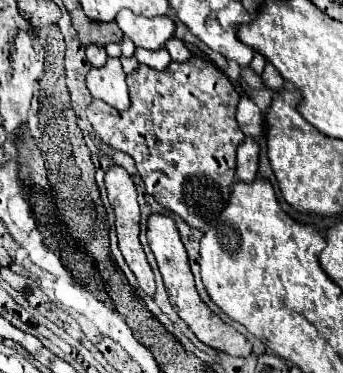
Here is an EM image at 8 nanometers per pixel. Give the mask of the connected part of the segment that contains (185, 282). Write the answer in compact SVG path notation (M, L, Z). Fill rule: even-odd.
M151 214L147 218L147 242L149 242L151 252L155 254L155 260L157 260L159 272L163 276L163 284L165 284L165 290L169 294L169 300L175 306L179 318L191 328L191 332L203 344L207 344L207 346L211 346L215 350L227 352L231 356L249 356L251 354L251 344L247 342L247 338L243 334L239 334L233 326L229 326L223 320L219 320L207 308L207 304L199 298L199 294L195 290L195 284L193 284L193 274L191 274L191 268L189 268L187 252L185 252L185 246L181 244L181 238L179 238L179 232L175 228L175 222L169 216L163 216L163 214Z

